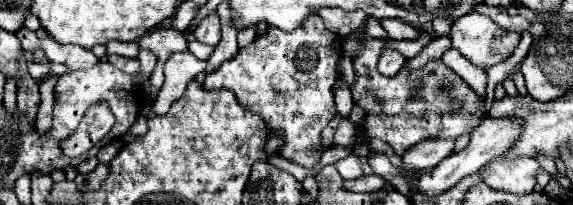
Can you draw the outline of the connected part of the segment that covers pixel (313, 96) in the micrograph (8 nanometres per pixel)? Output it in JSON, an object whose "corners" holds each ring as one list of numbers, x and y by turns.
{"corners":[[310,17,292,33,270,27,266,35,256,37,248,47,240,49,236,57,208,73,204,89,232,91,242,107,260,115,270,133,282,137,278,153,284,159,310,169,318,165,322,153,330,149,322,145,320,135,336,113,332,87,338,79,340,55,342,39,328,31,320,17]]}

